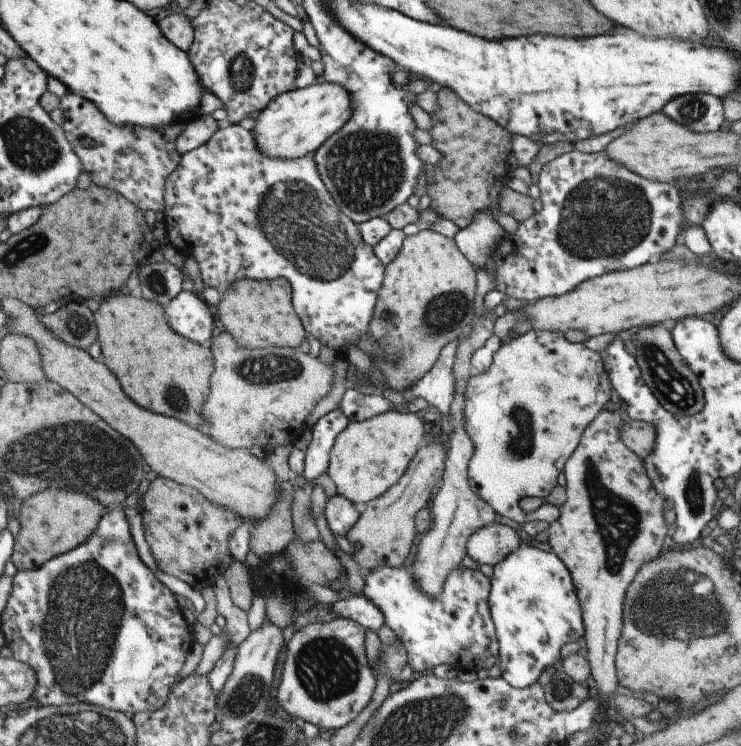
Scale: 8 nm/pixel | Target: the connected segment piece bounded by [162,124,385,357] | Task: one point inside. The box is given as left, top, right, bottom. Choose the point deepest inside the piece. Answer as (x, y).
(239, 214)

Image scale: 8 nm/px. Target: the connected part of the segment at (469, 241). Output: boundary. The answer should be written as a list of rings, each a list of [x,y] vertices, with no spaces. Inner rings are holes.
[[[497,207],[494,213],[490,209],[478,211],[471,223],[460,229],[454,238],[458,249],[479,269],[487,266],[493,249],[508,234],[496,221],[498,215],[500,214]]]

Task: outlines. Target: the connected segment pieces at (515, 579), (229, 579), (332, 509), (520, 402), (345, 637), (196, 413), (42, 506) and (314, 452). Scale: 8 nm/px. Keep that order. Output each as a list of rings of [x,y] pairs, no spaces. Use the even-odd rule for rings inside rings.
[[[522,542],[516,552],[493,566],[490,579],[489,607],[499,644],[501,677],[511,687],[525,689],[534,684],[549,666],[558,666],[558,670],[562,670],[560,647],[567,642],[578,641],[585,635],[580,603],[566,565],[554,551],[545,552]]]
[[[232,560],[229,567],[222,572],[224,580],[228,583],[231,599],[234,604],[248,612],[252,606],[253,590],[251,589],[251,578],[243,562]]]
[[[337,492],[326,503],[325,515],[330,530],[334,535],[346,536],[350,528],[356,524],[360,511],[360,507]]]
[[[520,309],[508,311],[506,314],[504,313],[504,315],[497,318],[496,322],[499,330],[497,332],[498,344],[493,356],[493,363],[490,365],[490,368],[483,373],[480,373],[479,375],[473,374],[469,383],[466,385],[464,422],[465,429],[474,443],[474,452],[470,459],[467,473],[473,491],[482,500],[492,506],[498,516],[510,518],[510,520],[514,520],[514,522],[520,524],[532,520],[542,520],[542,522],[551,523],[558,520],[560,508],[544,501],[536,511],[526,513],[522,510],[520,505],[518,505],[519,501],[522,500],[522,498],[526,498],[526,496],[528,496],[528,498],[532,498],[532,496],[534,496],[534,498],[548,498],[552,489],[558,485],[558,474],[563,471],[566,461],[573,455],[585,428],[604,410],[604,406],[610,401],[611,380],[609,379],[609,372],[603,365],[603,360],[601,359],[600,354],[597,351],[590,350],[584,343],[569,342],[565,338],[563,332],[537,331],[530,329],[528,332],[513,337],[510,330],[505,329],[508,325],[514,326],[517,323],[524,323],[526,320],[527,316],[523,315],[523,312]]]
[[[350,619],[313,622],[296,632],[284,646],[284,671],[277,690],[281,711],[288,717],[311,722],[322,730],[346,726],[371,701],[377,678],[365,651],[367,630]]]
[[[116,292],[115,294],[100,300],[99,308],[94,313],[94,316],[97,326],[97,340],[100,341],[101,344],[101,360],[106,366],[108,366],[108,368],[110,368],[110,372],[114,372],[114,374],[116,374],[116,378],[120,380],[120,384],[122,384],[122,388],[124,388],[124,392],[126,392],[126,394],[128,394],[128,396],[130,396],[136,404],[140,404],[142,408],[150,408],[152,412],[158,412],[158,414],[170,414],[170,416],[174,416],[174,418],[178,418],[178,420],[182,420],[182,422],[196,424],[196,428],[198,428],[198,424],[202,424],[200,406],[202,406],[202,402],[208,398],[208,382],[210,382],[210,377],[213,368],[215,367],[213,365],[213,354],[209,345],[196,344],[196,342],[192,342],[192,340],[186,340],[184,336],[178,336],[178,334],[176,334],[176,332],[174,332],[174,330],[166,324],[166,318],[164,318],[164,308],[165,307],[163,305],[160,306],[160,303],[145,299],[137,292]]]
[[[60,488],[37,492],[23,501],[19,518],[20,531],[15,538],[11,556],[18,571],[38,568],[47,560],[86,542],[107,511],[98,499],[86,493]]]
[[[340,407],[321,416],[311,427],[312,441],[305,451],[305,463],[300,475],[306,482],[314,482],[327,472],[336,437],[350,424],[351,420],[343,414]]]

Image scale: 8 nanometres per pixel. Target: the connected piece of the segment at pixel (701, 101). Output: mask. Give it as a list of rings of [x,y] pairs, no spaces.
[[[710,93],[674,97],[662,112],[697,133],[716,132],[725,120],[723,100]]]

